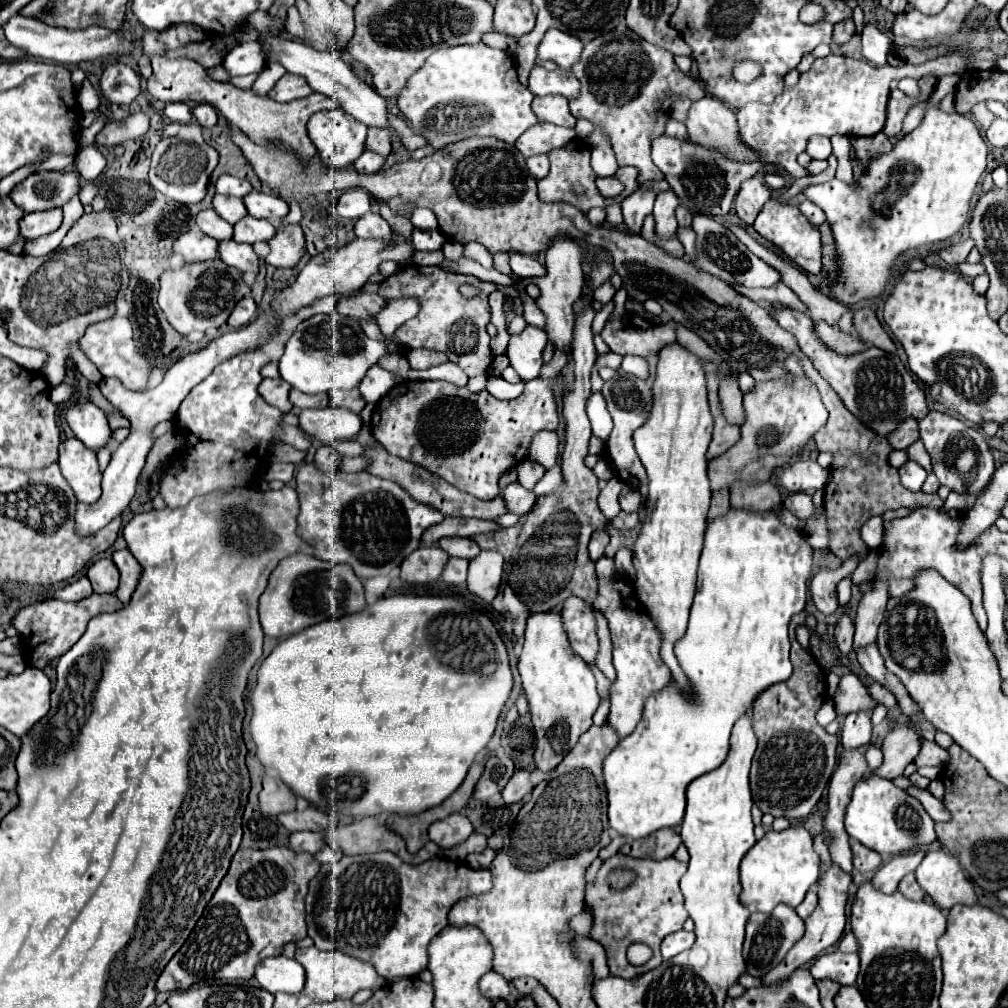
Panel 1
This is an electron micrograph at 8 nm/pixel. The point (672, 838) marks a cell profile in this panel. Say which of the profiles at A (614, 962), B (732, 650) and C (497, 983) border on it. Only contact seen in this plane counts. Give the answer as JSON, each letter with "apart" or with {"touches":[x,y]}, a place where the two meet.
{"A":{"touches":[644,858]},"B":{"touches":[653,833]},"C":"apart"}

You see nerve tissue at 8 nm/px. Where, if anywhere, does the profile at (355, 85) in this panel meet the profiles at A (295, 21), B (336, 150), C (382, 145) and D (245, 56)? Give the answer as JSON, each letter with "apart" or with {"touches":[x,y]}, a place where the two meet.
{"A":{"touches":[295,38]},"B":{"touches":[354,117]},"C":{"touches":[379,126]},"D":{"touches":[263,49]}}

